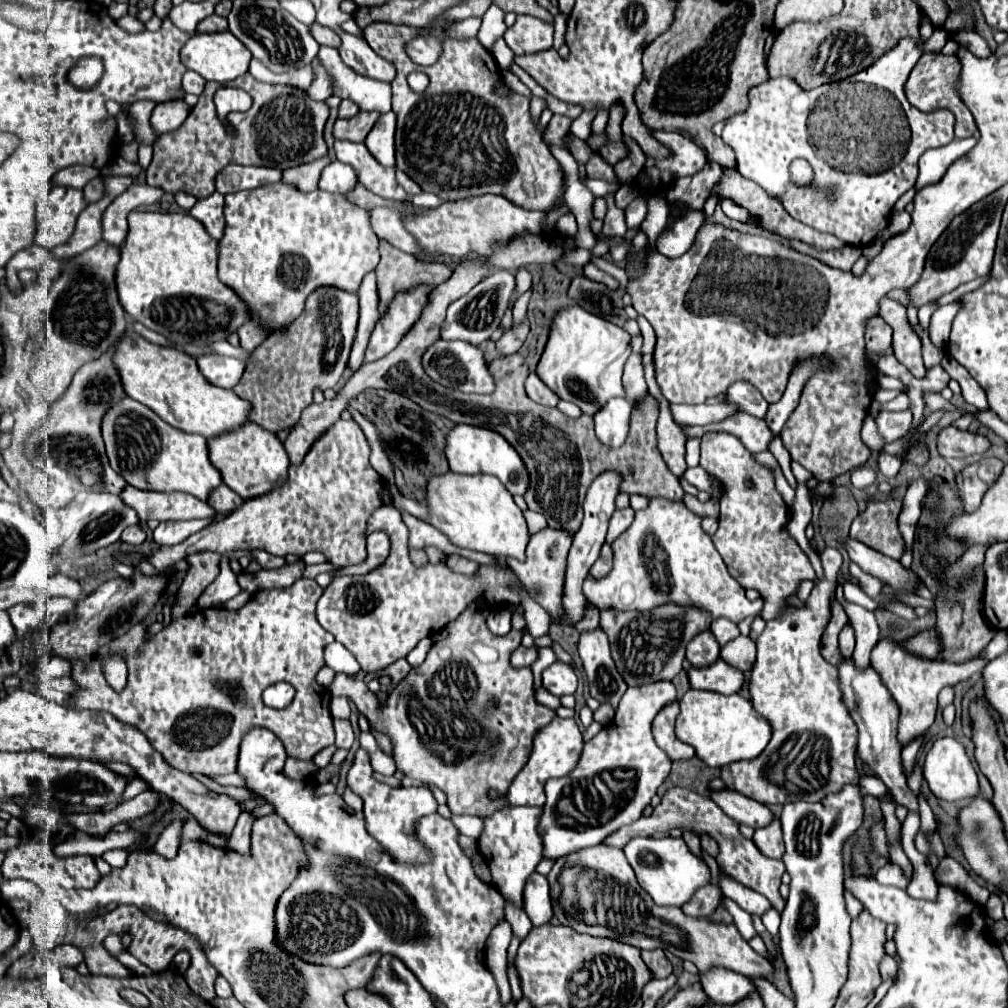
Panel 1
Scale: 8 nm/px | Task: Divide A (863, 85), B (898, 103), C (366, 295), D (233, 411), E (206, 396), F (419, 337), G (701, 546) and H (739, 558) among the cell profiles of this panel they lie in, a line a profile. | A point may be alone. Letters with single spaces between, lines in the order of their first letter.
A B
C
D E
F
G
H

